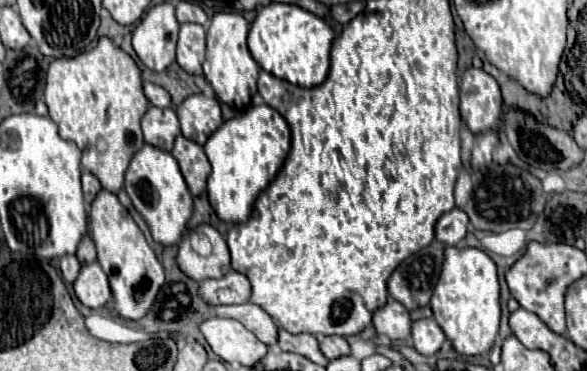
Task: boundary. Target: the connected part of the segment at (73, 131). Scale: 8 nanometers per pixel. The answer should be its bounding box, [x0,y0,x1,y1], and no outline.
[44,36,150,194]

